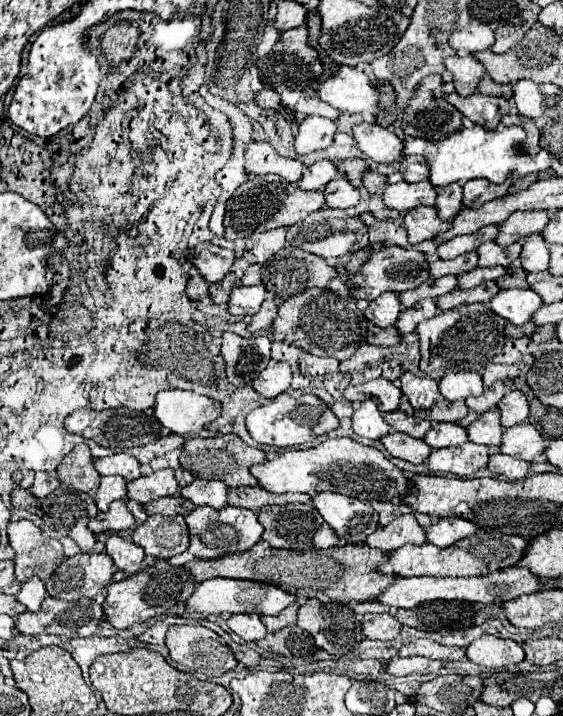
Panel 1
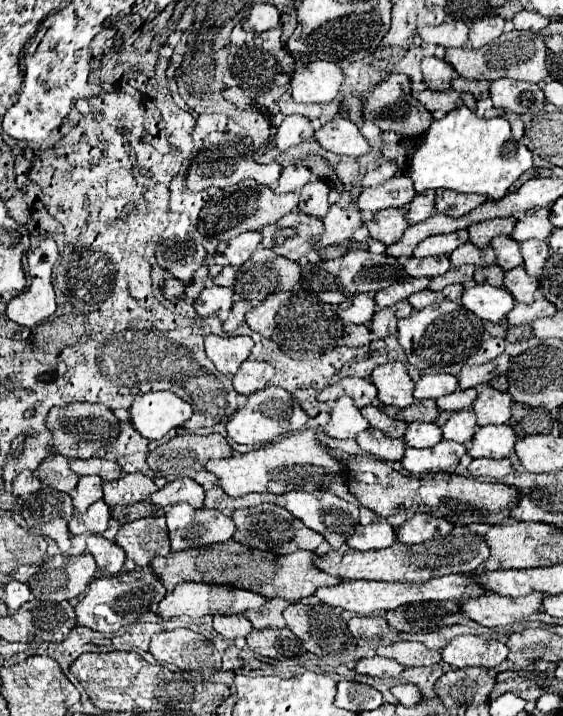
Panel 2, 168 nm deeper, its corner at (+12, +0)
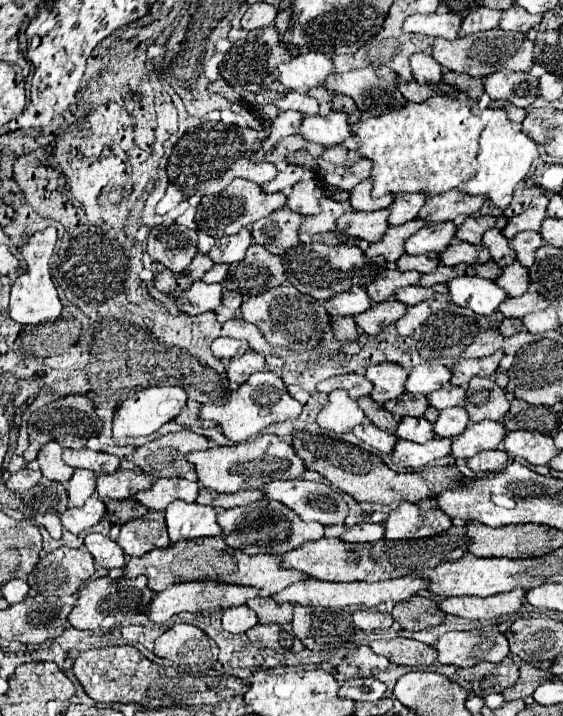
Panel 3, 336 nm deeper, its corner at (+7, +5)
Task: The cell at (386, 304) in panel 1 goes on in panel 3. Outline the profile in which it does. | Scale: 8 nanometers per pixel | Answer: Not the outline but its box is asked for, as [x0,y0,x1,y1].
[325,285,371,317]

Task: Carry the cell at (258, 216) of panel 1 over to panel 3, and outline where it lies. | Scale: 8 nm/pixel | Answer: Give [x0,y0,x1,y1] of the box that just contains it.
[197,179,287,239]

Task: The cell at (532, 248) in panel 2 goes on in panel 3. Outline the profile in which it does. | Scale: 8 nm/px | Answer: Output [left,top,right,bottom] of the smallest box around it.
[509,233,543,267]

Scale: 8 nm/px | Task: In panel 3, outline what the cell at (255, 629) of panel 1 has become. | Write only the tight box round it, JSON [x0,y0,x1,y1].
[223,605,257,633]

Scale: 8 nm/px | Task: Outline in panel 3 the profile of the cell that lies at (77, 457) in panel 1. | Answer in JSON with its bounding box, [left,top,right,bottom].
[39,443,73,483]

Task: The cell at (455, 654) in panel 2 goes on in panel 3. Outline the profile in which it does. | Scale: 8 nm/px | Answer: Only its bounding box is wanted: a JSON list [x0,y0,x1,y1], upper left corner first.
[437,631,509,667]

